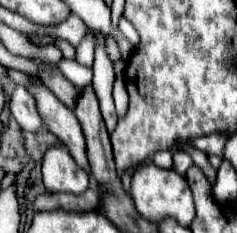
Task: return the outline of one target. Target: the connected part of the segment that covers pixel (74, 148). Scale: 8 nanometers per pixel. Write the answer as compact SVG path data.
M28 86L28 90L34 94L38 110L42 112L44 120L46 120L46 128L56 134L68 148L70 156L76 160L76 164L88 172L90 172L90 164L88 164L88 154L86 154L86 138L82 132L82 126L78 122L78 118L74 116L74 112L64 106L48 88L42 86Z

